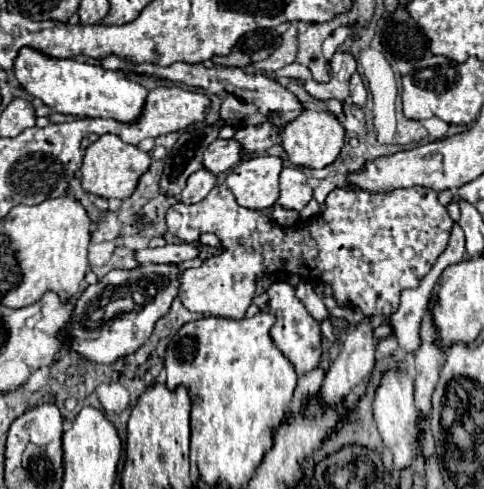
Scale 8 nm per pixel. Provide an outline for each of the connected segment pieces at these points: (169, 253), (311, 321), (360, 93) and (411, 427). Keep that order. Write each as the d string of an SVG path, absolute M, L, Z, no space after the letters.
M165 244L161 248L145 248L135 252L135 258L141 264L181 264L185 260L197 258L197 244Z
M275 282L267 290L271 308L269 312L275 314L277 322L271 328L271 338L277 344L277 348L289 358L289 362L295 366L297 374L303 376L309 370L315 370L321 364L321 354L323 354L323 338L319 330L319 322L307 312L307 308L297 300L295 288L287 282Z
M357 72L351 78L351 100L359 108L363 108L365 100L367 100L367 88L363 86L363 80L361 80L361 76Z
M393 366L383 372L375 398L373 398L373 418L377 422L377 428L379 428L379 434L385 442L385 446L393 452L395 468L405 468L415 458L413 448L411 448L411 442L415 438L415 420L417 420L413 390L415 390L415 384L413 384L413 378L407 374L407 370Z

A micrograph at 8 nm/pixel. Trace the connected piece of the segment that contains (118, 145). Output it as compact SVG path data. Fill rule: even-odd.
M103 134L97 142L93 142L85 150L81 166L81 184L91 194L125 200L135 192L139 178L149 170L149 166L151 166L151 156L147 152L141 152L137 146L123 142L115 134Z

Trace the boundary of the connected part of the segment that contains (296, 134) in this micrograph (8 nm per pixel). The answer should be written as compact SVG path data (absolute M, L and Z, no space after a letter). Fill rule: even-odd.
M303 108L301 114L281 130L281 144L295 166L325 168L339 156L343 148L343 136L345 136L345 128L339 124L339 120L331 112L315 112L315 110Z

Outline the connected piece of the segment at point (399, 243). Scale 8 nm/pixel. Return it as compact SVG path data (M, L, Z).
M215 186L205 200L185 206L177 202L167 212L167 228L181 240L197 240L197 232L213 232L221 240L221 254L209 258L195 270L185 270L179 276L179 298L183 306L191 312L205 316L223 316L223 318L243 318L253 294L257 278L287 270L303 278L319 278L323 284L333 288L333 298L337 306L355 306L365 316L391 316L399 308L399 294L407 288L417 288L421 278L431 270L437 256L445 250L453 220L447 214L447 208L439 204L437 192L425 186L413 186L407 190L393 190L387 194L371 194L363 190L335 188L327 200L325 210L311 218L301 220L291 228L273 224L269 216L261 210L249 210L237 204L233 192L227 186Z

